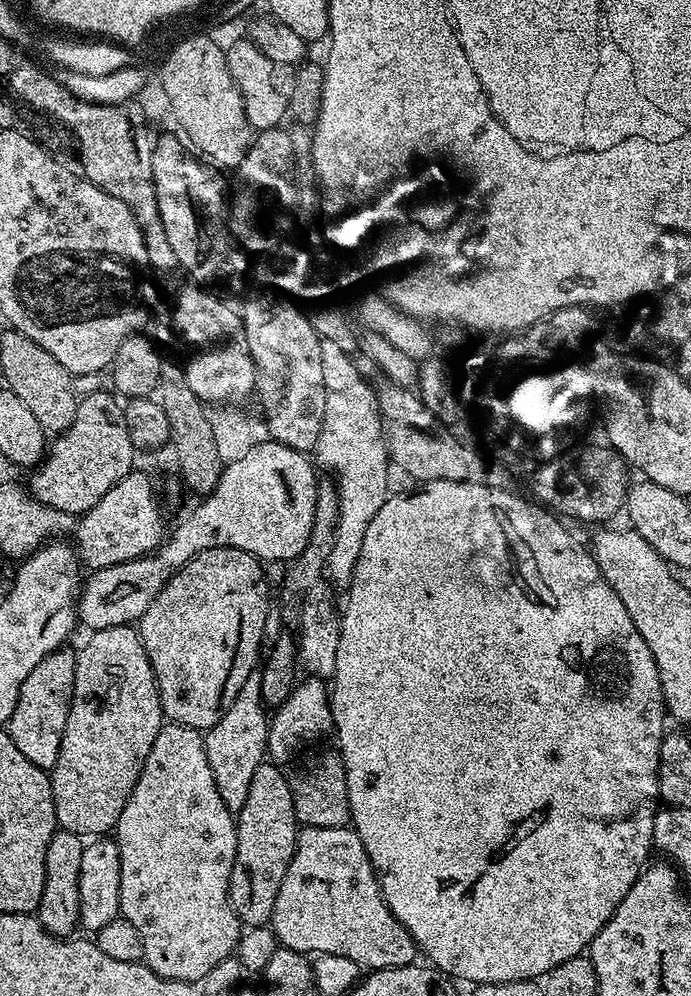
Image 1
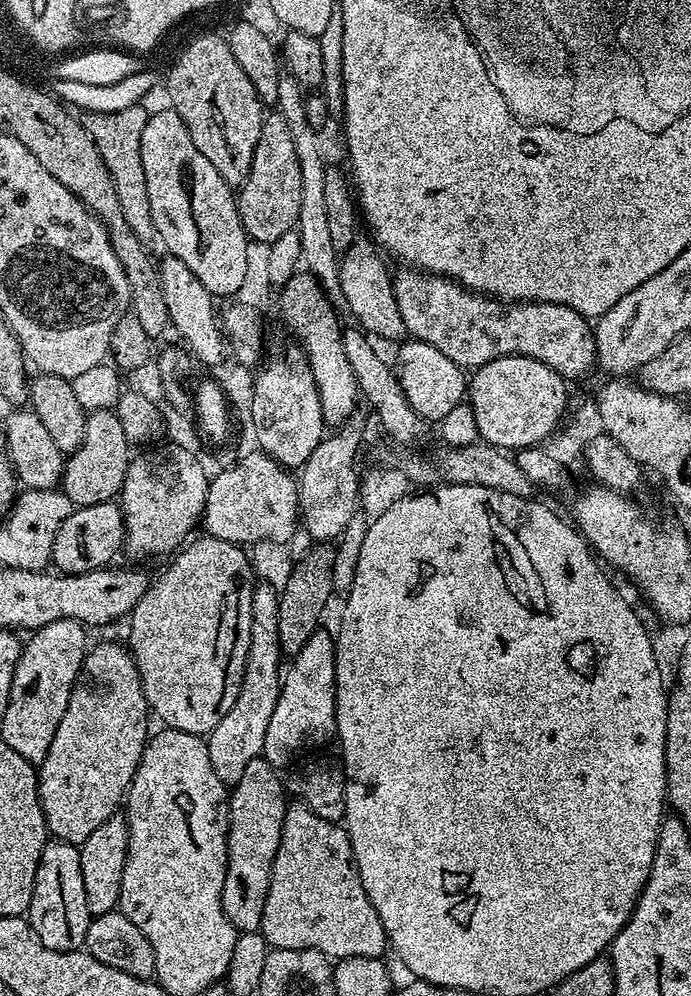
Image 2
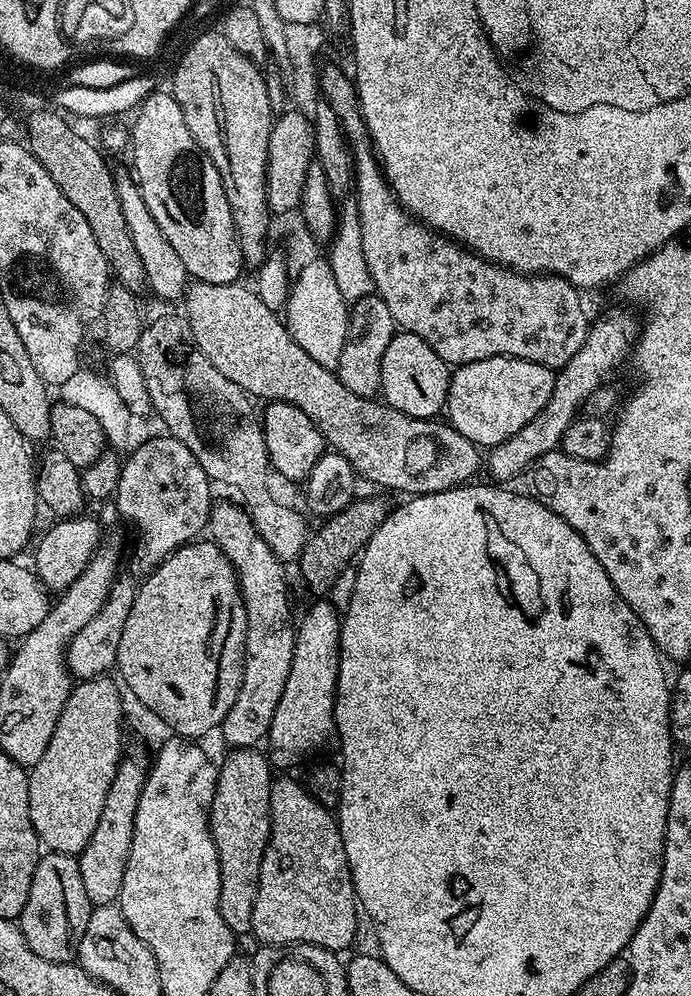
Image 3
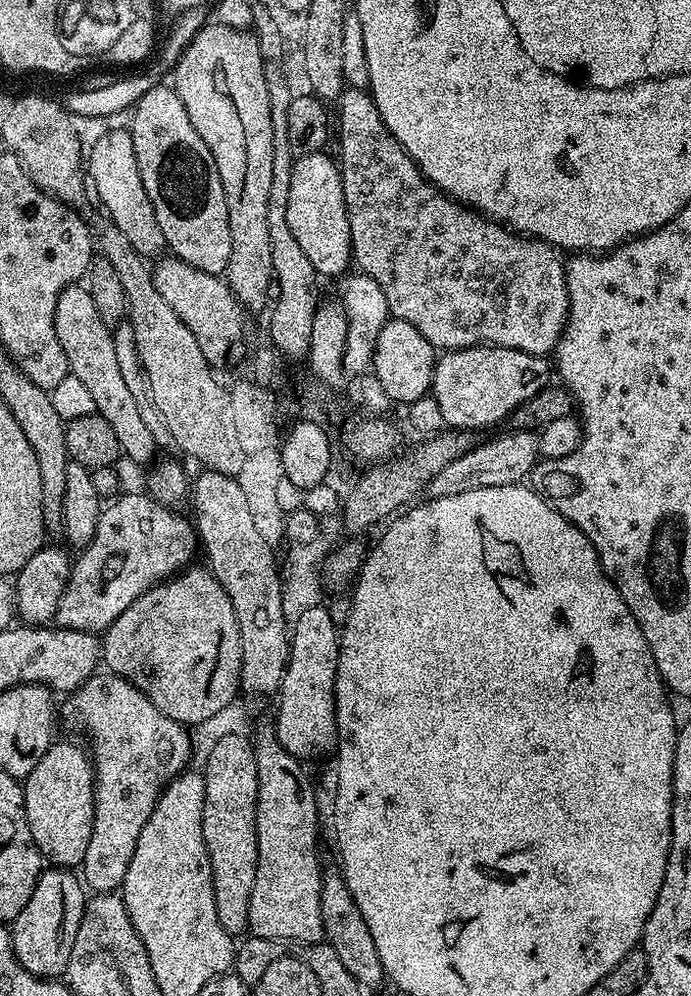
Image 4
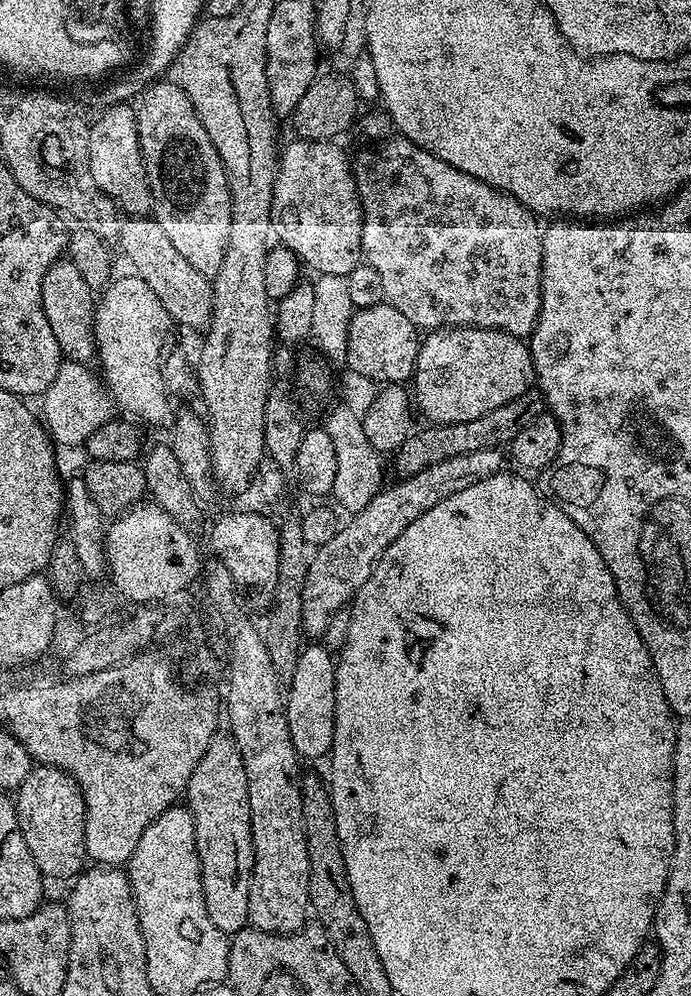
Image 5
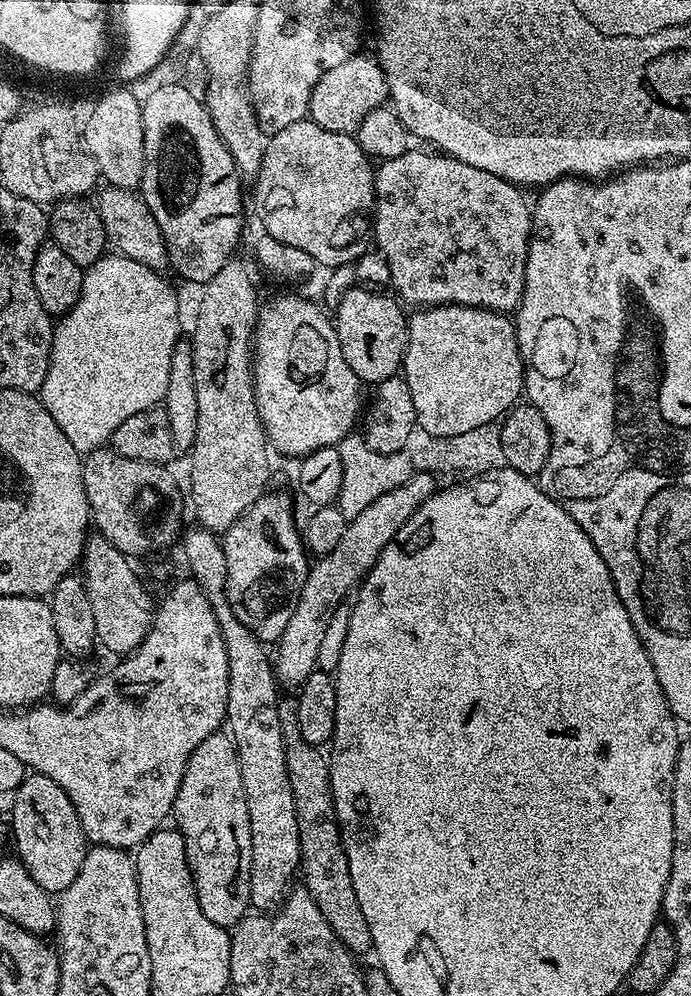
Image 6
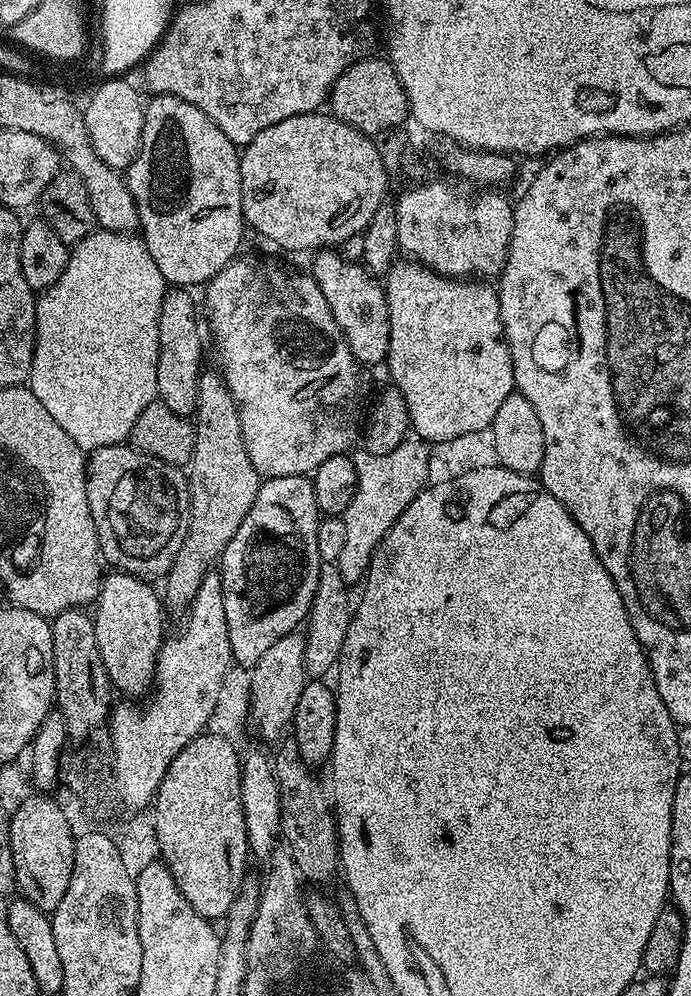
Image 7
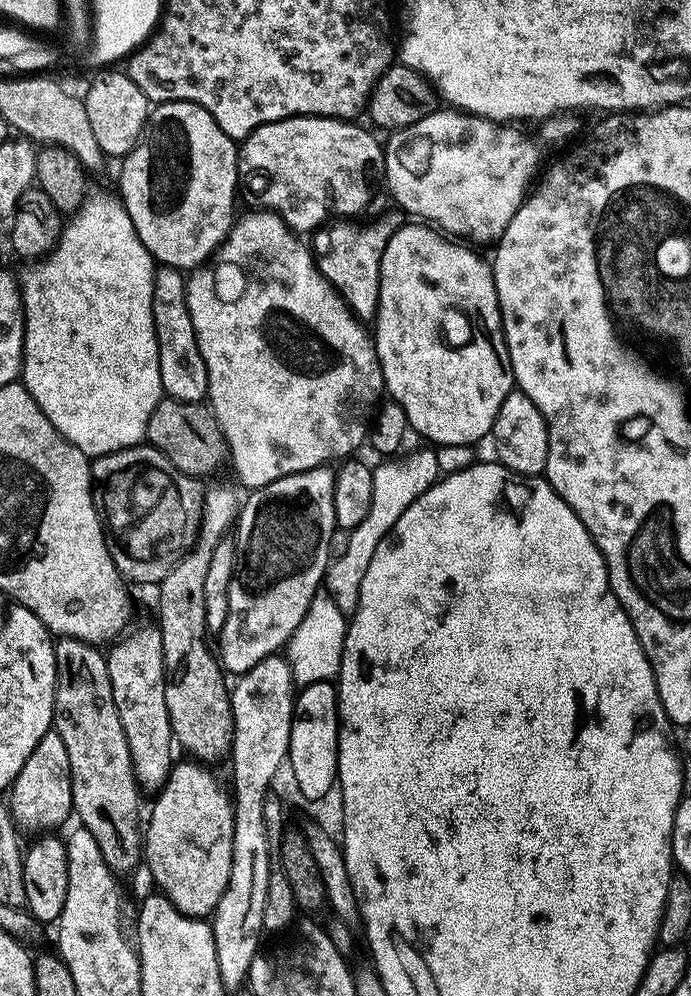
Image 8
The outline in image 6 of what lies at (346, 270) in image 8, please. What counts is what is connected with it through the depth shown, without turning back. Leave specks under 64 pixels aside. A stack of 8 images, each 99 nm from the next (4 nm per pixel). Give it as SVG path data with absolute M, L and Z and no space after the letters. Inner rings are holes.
M353 286L345 289L334 304L336 306L334 323L338 342L342 346L342 358L346 362L346 366L350 366L350 370L354 370L356 377L369 386L378 385L384 379L397 375L404 362L404 351L408 341L408 316L406 312L403 312L405 309L402 307L401 301L389 296L383 291L372 291L361 286Z

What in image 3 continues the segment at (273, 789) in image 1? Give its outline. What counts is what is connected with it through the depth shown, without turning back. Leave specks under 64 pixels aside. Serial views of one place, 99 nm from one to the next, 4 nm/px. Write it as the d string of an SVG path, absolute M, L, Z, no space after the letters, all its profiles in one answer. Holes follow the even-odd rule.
M259 747L238 748L227 753L224 761L219 761L216 774L214 802L208 815L208 825L218 850L220 863L220 893L218 910L222 910L222 919L230 926L233 934L251 933L254 918L254 898L258 894L258 874L262 870L262 854L270 838L270 790L274 779L274 769L265 753Z

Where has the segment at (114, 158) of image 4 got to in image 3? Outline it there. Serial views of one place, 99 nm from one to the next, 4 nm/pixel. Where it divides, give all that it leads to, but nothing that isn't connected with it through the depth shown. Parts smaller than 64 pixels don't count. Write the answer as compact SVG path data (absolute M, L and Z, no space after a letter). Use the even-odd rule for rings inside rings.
M117 175L116 190L118 202L122 202L122 214L126 217L126 227L130 229L130 239L138 250L138 258L142 258L142 270L146 270L146 285L152 288L151 295L158 300L176 302L188 291L190 277L186 266L182 266L182 258L174 251L174 246L166 242L166 234L162 234L158 222L154 222L154 214L150 214L146 206L146 198L142 198L140 188L131 175Z

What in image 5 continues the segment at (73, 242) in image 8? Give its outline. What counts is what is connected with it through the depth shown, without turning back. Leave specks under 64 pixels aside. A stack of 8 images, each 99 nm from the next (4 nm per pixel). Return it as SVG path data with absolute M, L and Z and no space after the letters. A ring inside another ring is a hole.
M117 275L98 296L94 329L98 365L104 371L109 394L126 411L133 412L128 414L141 416L148 424L167 425L173 419L174 407L164 384L164 343L168 340L168 331L174 328L174 321L140 276L127 275ZM65 359L58 370L58 378L54 378L54 382L50 382L50 386L44 391L42 423L57 445L65 444L68 448L76 448L79 444L80 447L87 445L90 434L94 434L94 430L98 430L98 426L102 426L107 420L113 419L112 400L90 369L88 364Z

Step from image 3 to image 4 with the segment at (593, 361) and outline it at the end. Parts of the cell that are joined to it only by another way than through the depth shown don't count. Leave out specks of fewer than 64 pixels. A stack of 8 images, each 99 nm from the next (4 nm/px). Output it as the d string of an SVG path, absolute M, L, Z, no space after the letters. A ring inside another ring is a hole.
M507 431L493 440L485 439L466 454L462 454L462 458L454 458L450 466L442 469L442 474L438 474L429 482L427 495L435 498L450 494L466 494L466 490L486 490L486 486L510 486L521 483L541 459L540 437L536 432Z

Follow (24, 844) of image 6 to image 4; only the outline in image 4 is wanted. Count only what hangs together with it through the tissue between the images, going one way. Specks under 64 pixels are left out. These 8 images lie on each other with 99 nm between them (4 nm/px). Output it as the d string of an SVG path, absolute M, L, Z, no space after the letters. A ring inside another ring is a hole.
M72 740L54 742L22 783L26 822L30 822L30 834L41 857L49 865L69 870L83 865L94 826L96 793L96 774L89 749Z

